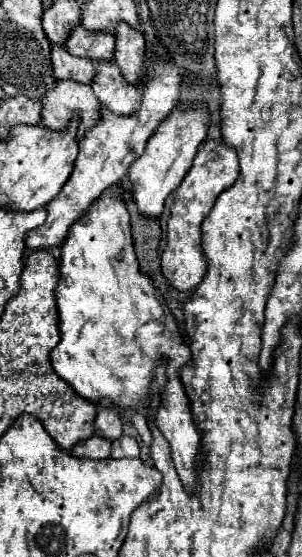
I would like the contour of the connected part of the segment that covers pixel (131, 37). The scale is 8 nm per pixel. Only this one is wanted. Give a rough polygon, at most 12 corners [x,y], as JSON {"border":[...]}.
{"border":[[138,29],[114,31],[114,63],[132,85],[142,85],[146,43]]}

